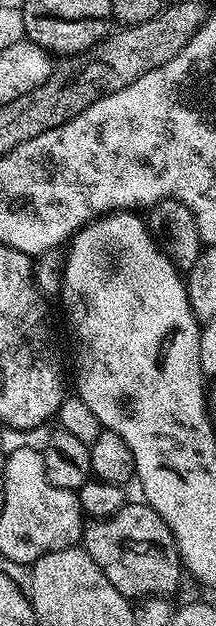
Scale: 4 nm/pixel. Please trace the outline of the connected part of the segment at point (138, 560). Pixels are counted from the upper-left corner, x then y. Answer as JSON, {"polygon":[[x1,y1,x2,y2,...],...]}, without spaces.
{"polygon":[[126,503,112,517,90,520,83,529,83,548,95,559,99,571,111,579,111,587,127,598,170,595,181,581,183,566,173,533,165,520,147,504]]}

